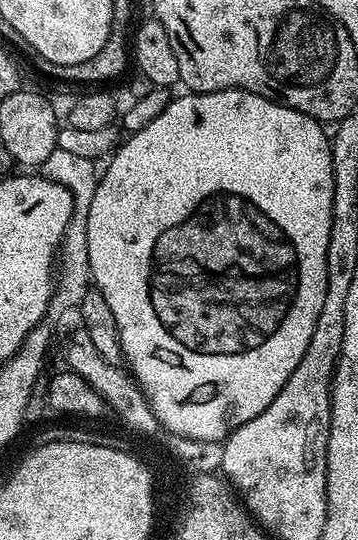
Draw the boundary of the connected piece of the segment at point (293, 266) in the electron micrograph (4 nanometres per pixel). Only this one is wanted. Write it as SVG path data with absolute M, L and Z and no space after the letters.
M220 90L206 94L185 92L182 95L182 98L174 97L169 101L167 108L163 108L163 112L159 112L159 116L155 116L155 120L151 120L151 124L147 124L147 128L132 131L126 137L129 139L125 143L122 141L116 147L115 153L108 159L108 162L110 161L109 167L103 170L103 173L98 177L95 200L91 200L91 208L87 212L89 272L96 289L101 291L103 300L107 300L107 304L111 304L111 313L115 315L115 324L119 332L124 361L127 366L129 362L130 367L128 366L128 369L137 385L141 387L160 425L170 435L187 438L192 442L221 442L228 438L234 430L238 430L243 424L247 424L247 420L255 420L255 416L259 416L259 412L263 412L263 408L267 408L267 404L271 404L271 400L275 400L275 396L279 396L279 388L283 388L283 384L287 384L287 376L291 376L291 372L295 372L299 360L303 360L303 352L307 352L307 344L311 340L311 332L315 332L315 320L319 320L319 311L322 310L323 300L327 296L327 236L331 236L331 204L333 203L331 148L329 147L331 138L327 132L325 135L326 127L322 123L316 122L311 116L246 90Z

